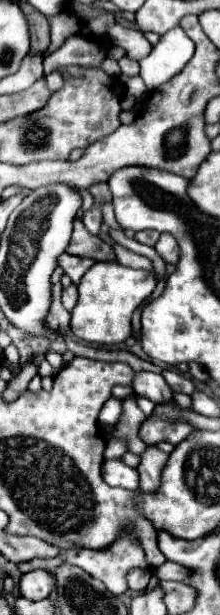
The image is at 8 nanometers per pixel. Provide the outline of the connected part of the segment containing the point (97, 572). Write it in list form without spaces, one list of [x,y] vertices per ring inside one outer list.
[[[135,533],[123,539],[115,539],[107,551],[91,551],[85,547],[69,547],[65,551],[65,561],[85,569],[95,579],[103,581],[105,587],[121,595],[127,591],[127,573],[131,569],[149,569],[145,563],[143,547],[135,543]]]

